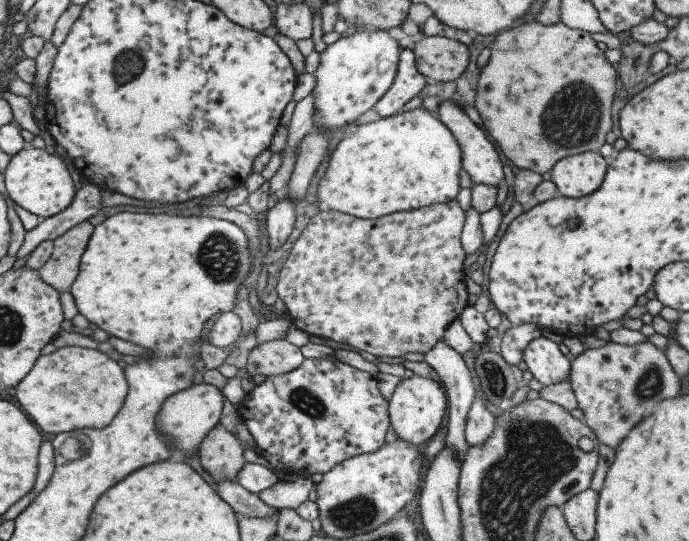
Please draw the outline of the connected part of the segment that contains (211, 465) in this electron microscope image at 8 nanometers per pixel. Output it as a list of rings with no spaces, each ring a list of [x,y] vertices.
[[[217,423],[200,442],[198,461],[213,482],[231,480],[237,482],[237,474],[243,468],[243,448],[234,432]]]

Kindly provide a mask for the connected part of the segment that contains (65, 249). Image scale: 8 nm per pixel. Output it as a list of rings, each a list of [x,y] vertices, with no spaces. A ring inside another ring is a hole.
[[[88,221],[80,222],[73,228],[67,229],[67,232],[59,238],[55,238],[49,259],[37,269],[39,278],[58,293],[68,291],[73,284],[80,256],[93,227]]]

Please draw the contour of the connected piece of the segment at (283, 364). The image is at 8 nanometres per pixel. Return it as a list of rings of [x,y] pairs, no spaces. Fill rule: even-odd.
[[[285,340],[254,346],[248,353],[245,369],[249,376],[279,376],[293,370],[303,360],[300,348]]]

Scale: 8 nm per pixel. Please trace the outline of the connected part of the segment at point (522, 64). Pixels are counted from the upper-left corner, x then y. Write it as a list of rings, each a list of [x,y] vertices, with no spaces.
[[[533,20],[521,22],[515,28],[498,34],[494,37],[489,48],[489,58],[480,72],[478,72],[473,106],[479,115],[483,128],[487,130],[491,139],[497,144],[505,159],[512,162],[513,168],[527,169],[541,175],[543,172],[551,170],[555,162],[559,162],[562,158],[579,155],[580,153],[597,152],[599,150],[601,145],[605,143],[605,135],[611,128],[611,101],[615,94],[615,79],[617,79],[617,75],[611,67],[611,63],[605,58],[603,51],[597,47],[592,33],[567,28],[561,22],[546,26]]]

